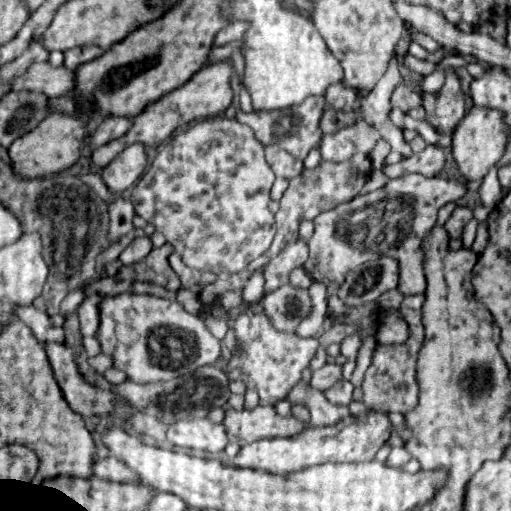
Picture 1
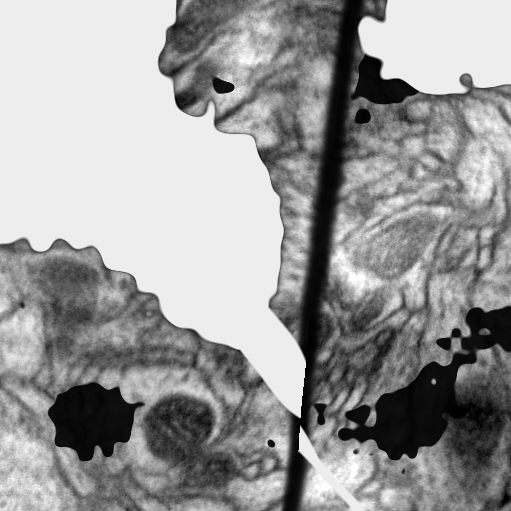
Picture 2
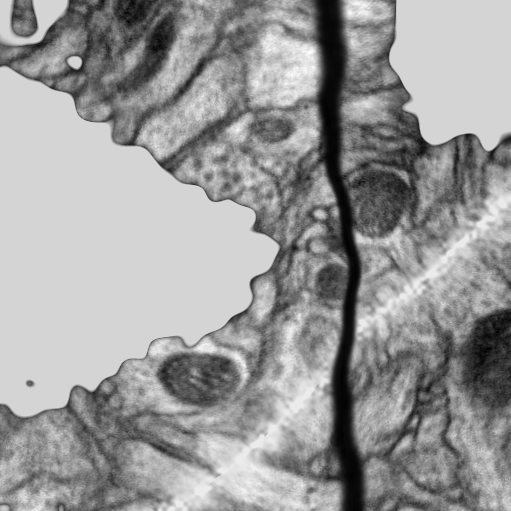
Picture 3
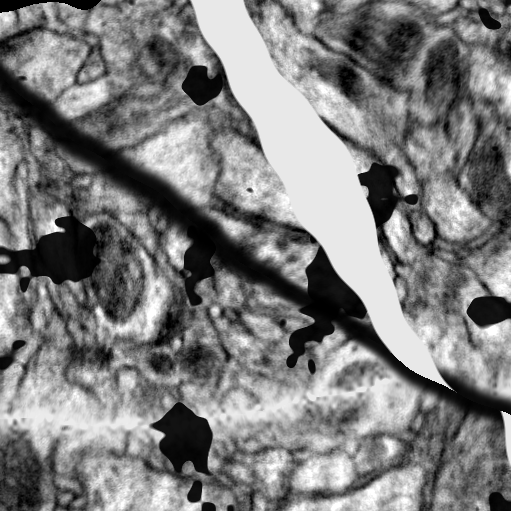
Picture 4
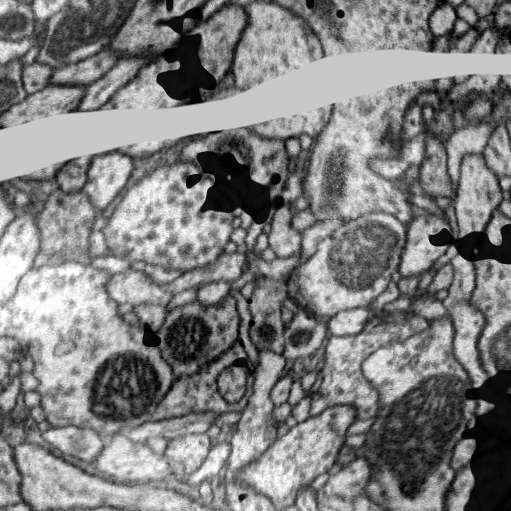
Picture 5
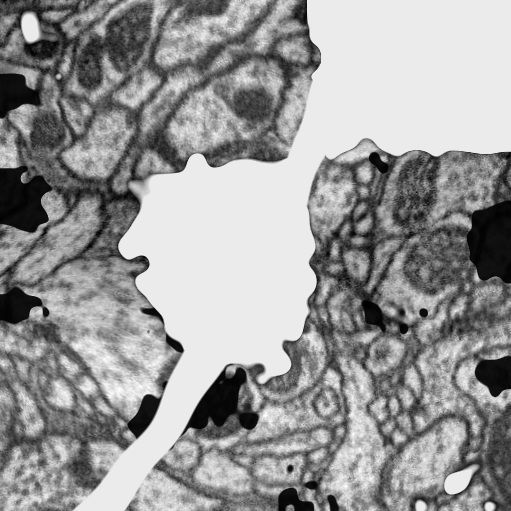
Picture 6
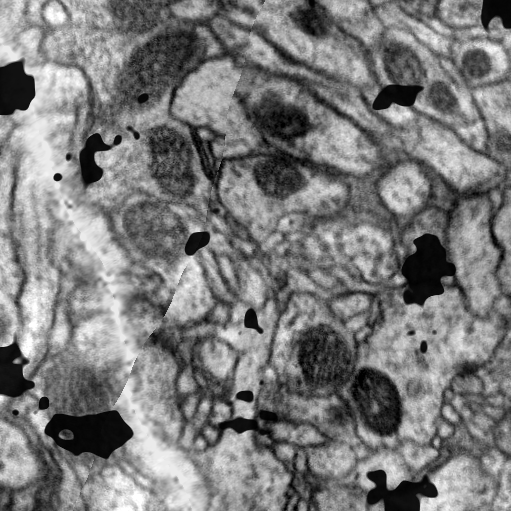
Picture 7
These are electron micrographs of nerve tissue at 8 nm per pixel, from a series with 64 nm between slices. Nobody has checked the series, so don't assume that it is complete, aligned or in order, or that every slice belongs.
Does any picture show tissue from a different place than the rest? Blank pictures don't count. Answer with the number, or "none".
none

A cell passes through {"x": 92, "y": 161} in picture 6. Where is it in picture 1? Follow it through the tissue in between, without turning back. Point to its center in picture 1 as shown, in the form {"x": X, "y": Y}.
{"x": 55, "y": 145}

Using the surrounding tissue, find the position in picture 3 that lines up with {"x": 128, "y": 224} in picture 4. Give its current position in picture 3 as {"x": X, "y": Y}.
{"x": 348, "y": 169}

